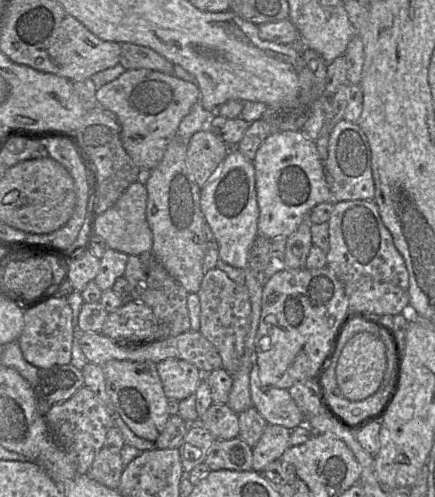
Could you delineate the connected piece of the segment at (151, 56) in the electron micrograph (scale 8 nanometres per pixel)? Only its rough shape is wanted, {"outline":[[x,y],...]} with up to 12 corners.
{"outline":[[120,43],[126,70],[173,74],[174,64],[149,47]]}

